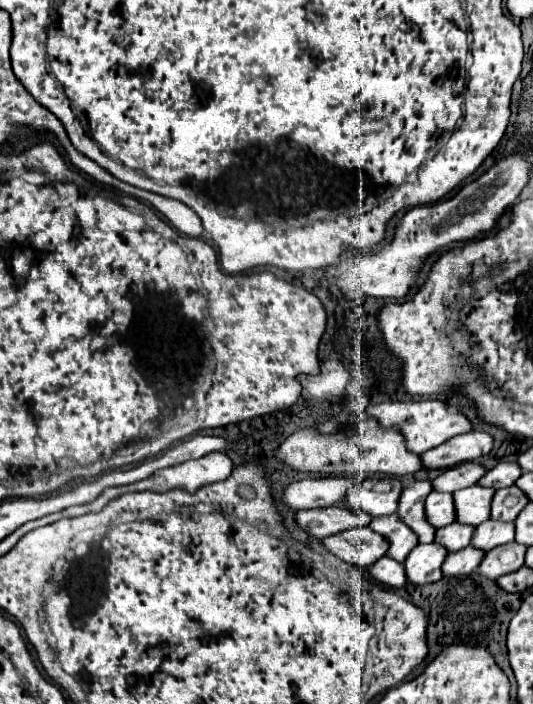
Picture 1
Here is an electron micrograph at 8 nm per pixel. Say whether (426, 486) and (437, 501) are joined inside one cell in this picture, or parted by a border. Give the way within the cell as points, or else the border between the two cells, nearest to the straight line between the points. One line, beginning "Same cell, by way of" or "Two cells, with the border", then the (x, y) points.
Two cells, with the border (433, 491), (430, 492), (430, 495), (426, 498), (425, 511), (428, 522), (431, 522), (432, 526), (436, 527), (437, 529)

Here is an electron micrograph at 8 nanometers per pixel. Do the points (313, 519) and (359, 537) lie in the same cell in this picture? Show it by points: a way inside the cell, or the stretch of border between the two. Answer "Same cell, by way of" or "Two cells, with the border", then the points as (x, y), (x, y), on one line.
Two cells, with the border (322, 539), (327, 538), (328, 536), (335, 536), (340, 532), (344, 532), (344, 530), (349, 530), (350, 528), (369, 526)

